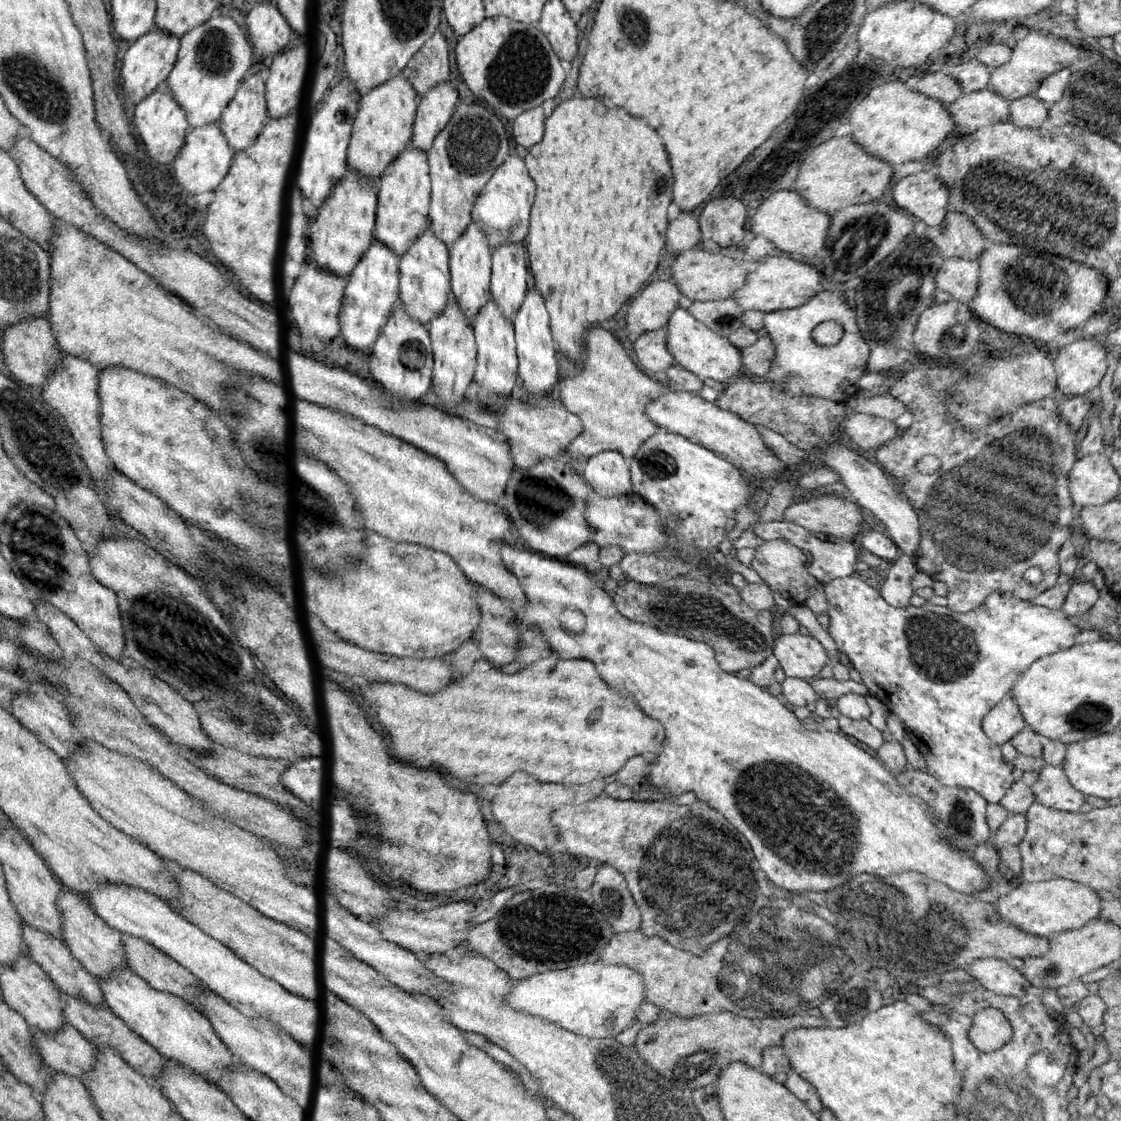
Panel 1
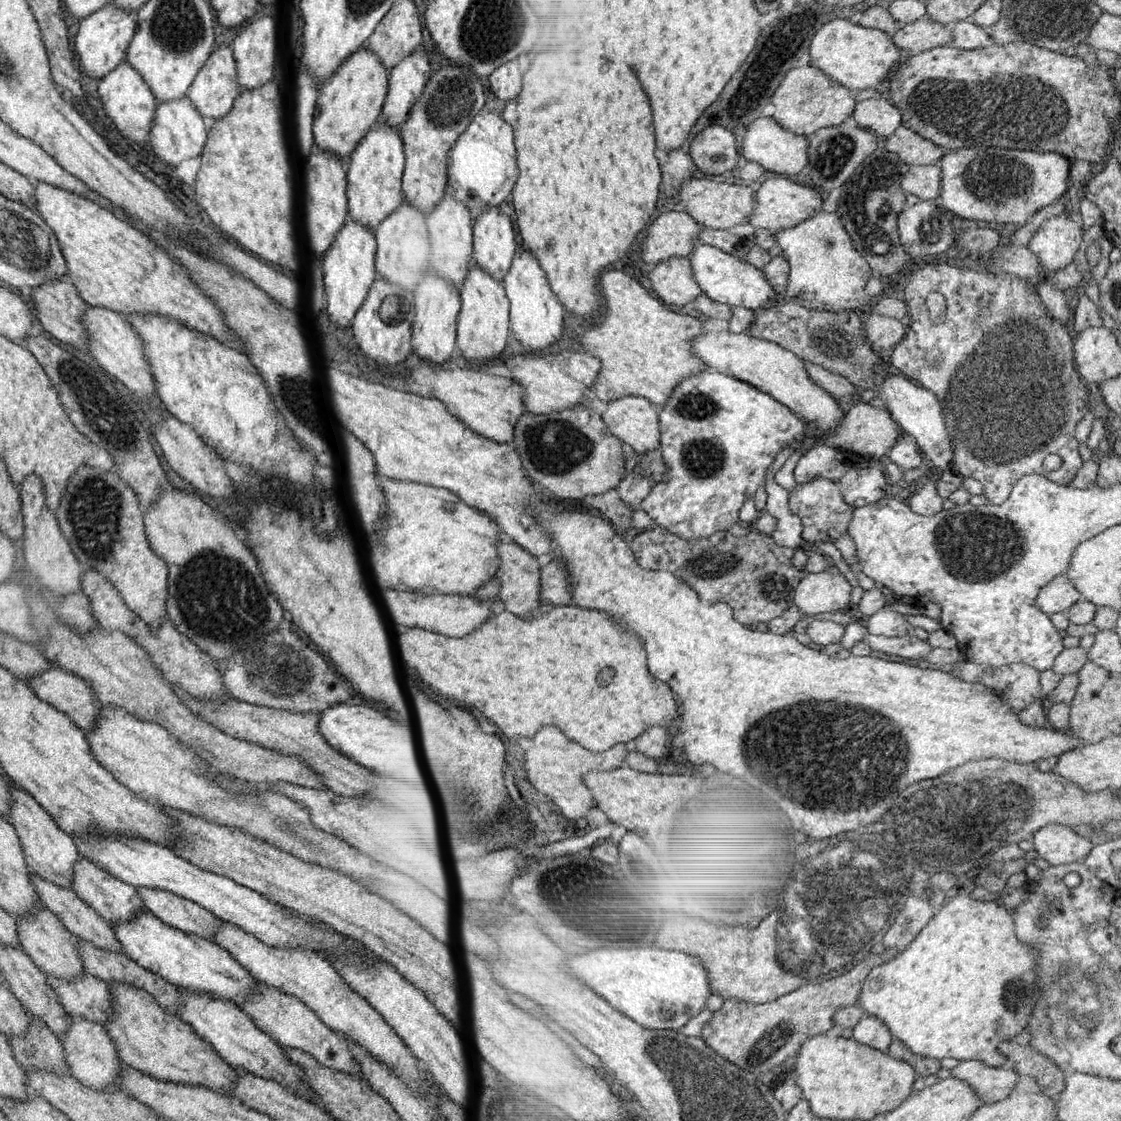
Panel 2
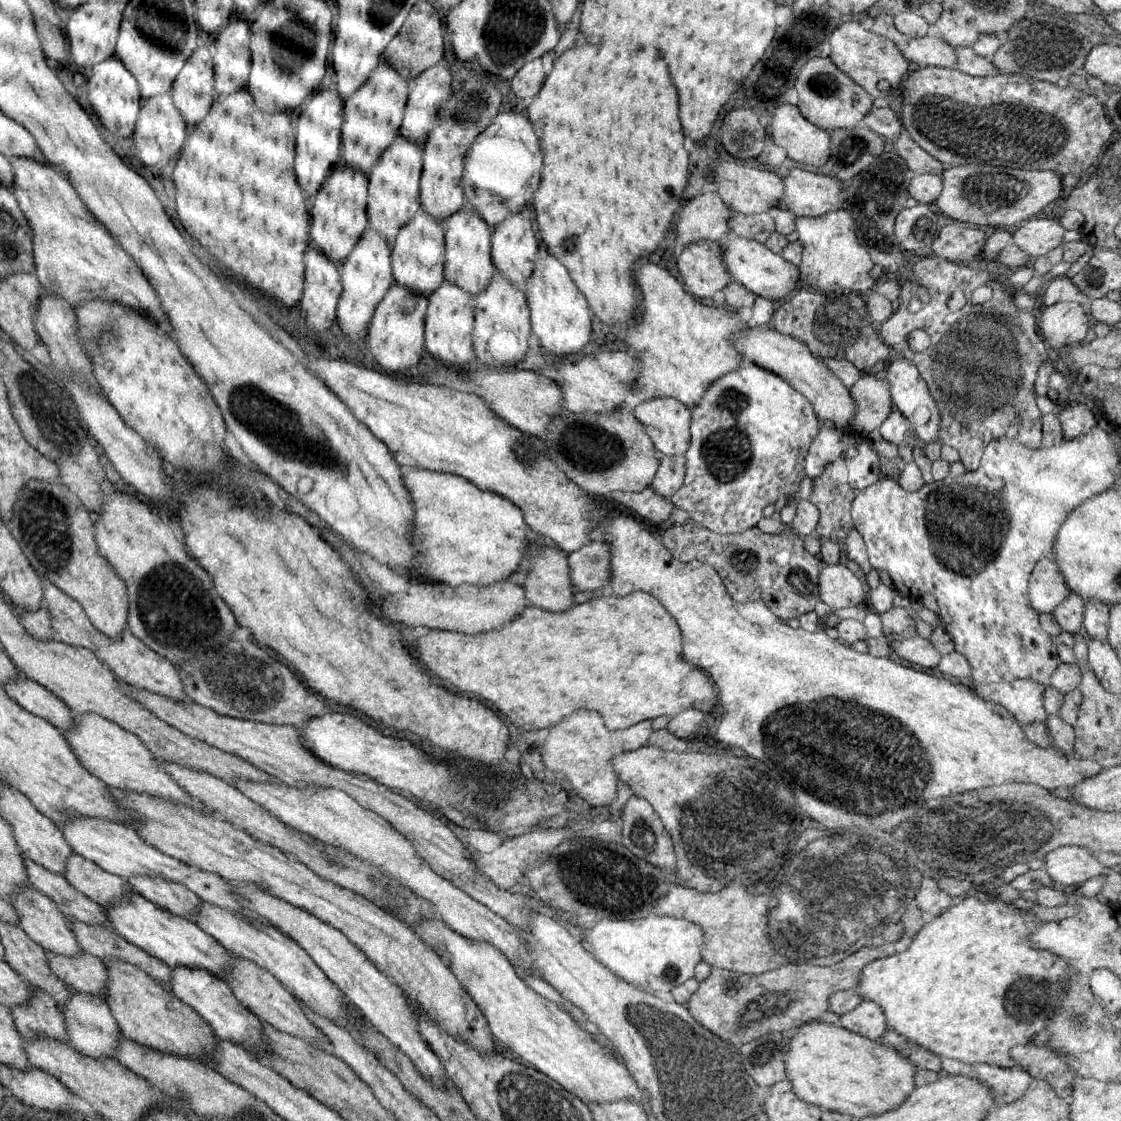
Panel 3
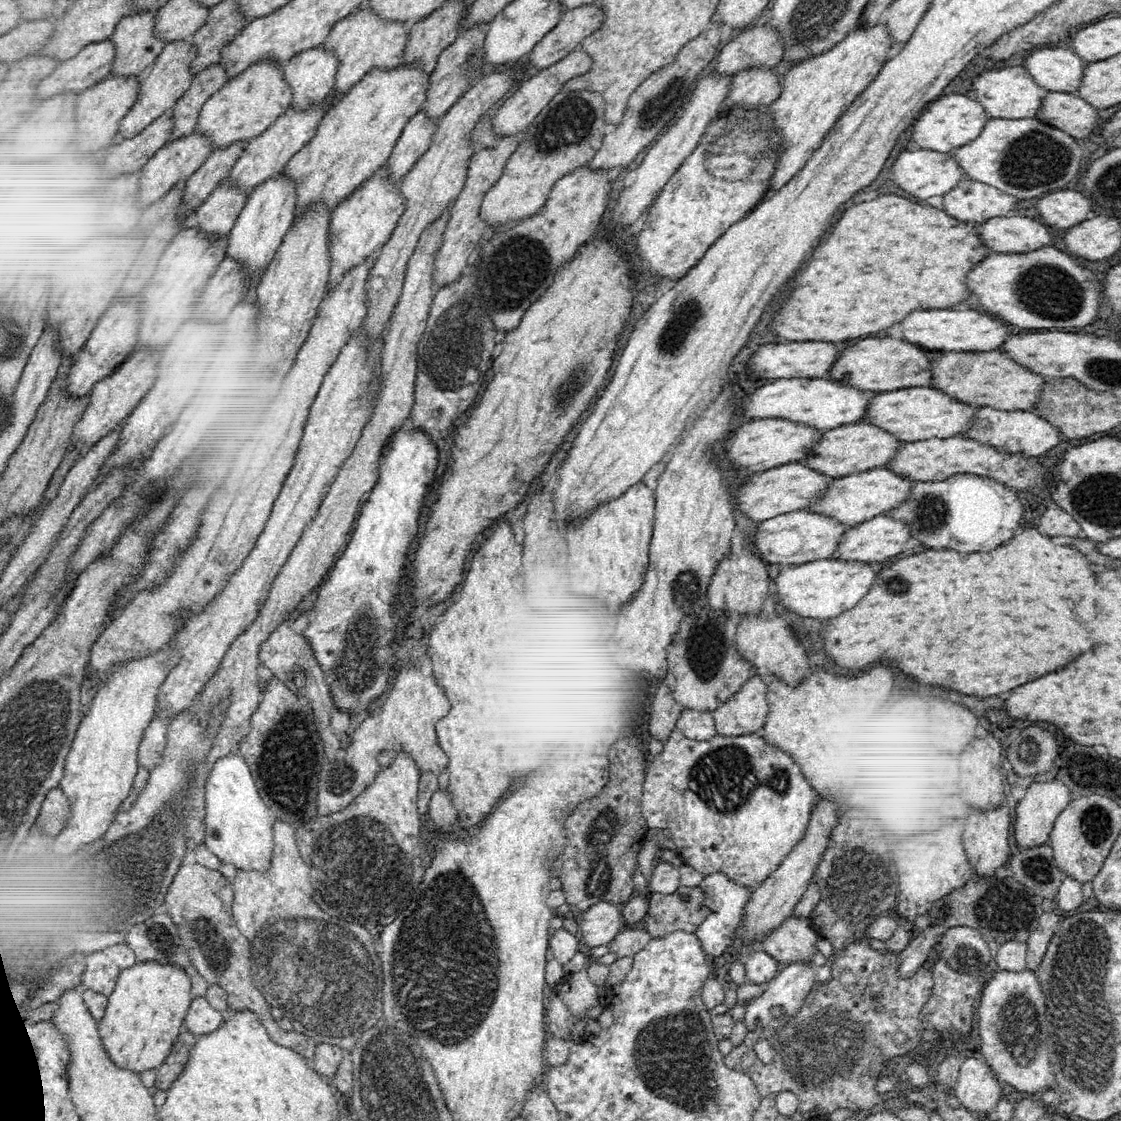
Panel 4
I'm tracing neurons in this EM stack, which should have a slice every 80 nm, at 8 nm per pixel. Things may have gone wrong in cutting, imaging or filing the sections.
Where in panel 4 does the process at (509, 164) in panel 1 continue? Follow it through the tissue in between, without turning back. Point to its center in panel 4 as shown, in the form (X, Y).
(968, 513)

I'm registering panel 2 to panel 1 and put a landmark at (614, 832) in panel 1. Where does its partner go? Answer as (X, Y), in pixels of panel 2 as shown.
(636, 804)

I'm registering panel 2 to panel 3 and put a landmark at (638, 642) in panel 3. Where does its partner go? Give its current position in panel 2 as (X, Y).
(610, 658)

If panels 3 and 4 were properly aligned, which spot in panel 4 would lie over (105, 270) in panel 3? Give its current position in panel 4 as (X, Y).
(792, 145)

